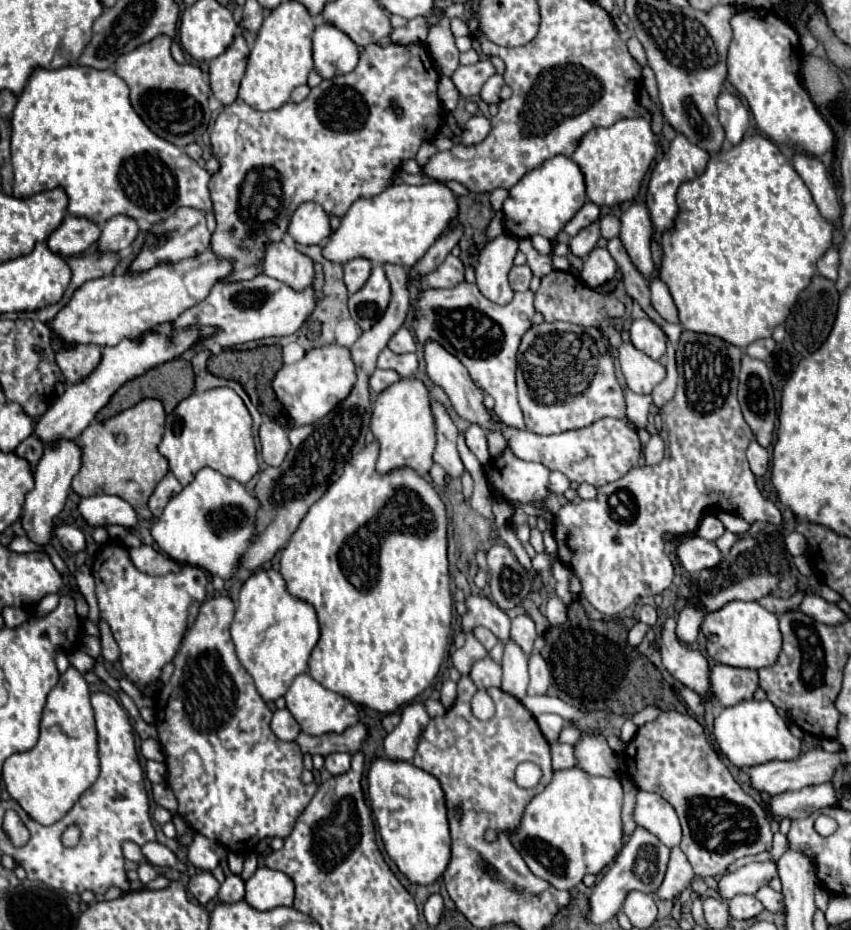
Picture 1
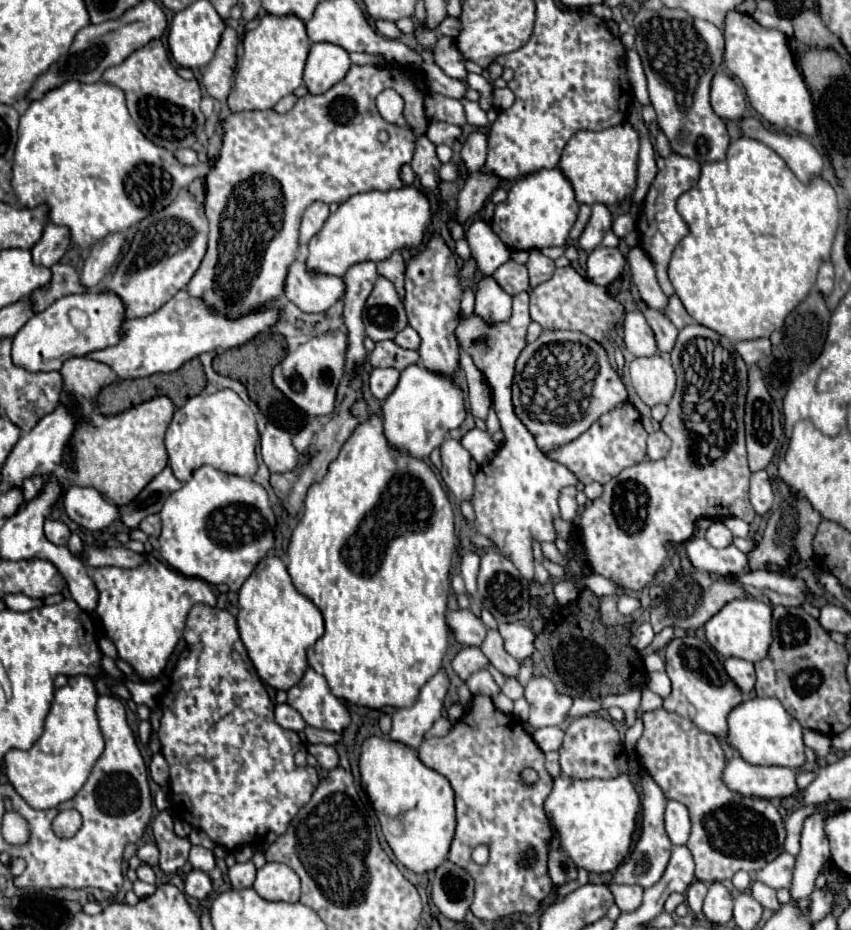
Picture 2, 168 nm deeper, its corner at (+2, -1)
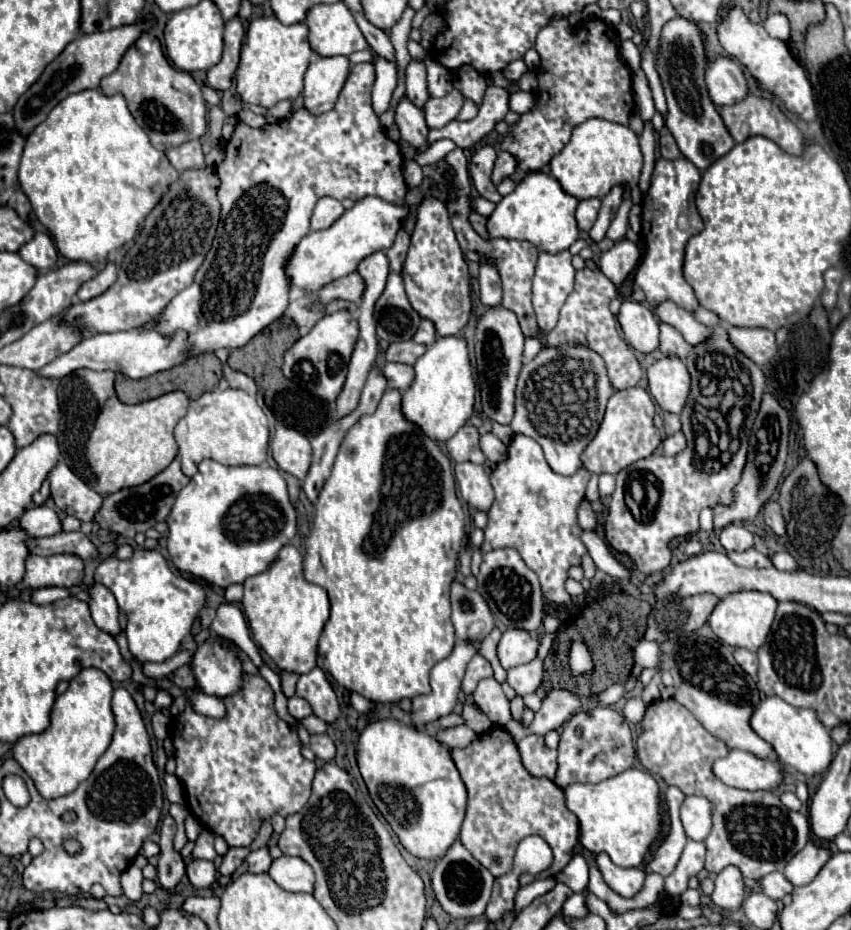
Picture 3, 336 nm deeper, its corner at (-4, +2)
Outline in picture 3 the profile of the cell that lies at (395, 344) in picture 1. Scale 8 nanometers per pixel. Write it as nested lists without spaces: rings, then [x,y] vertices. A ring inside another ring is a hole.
[[[421,320],[421,326],[419,326],[417,334],[413,336],[413,340],[419,342],[419,344],[425,344],[425,346],[431,346],[437,340],[435,324],[431,320]]]

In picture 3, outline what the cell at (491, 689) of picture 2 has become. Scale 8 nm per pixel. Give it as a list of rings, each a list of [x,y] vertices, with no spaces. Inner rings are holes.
[[[495,678],[481,680],[477,690],[473,692],[473,700],[479,706],[479,710],[493,722],[493,724],[507,724],[511,720],[509,712],[509,700],[505,698],[501,684]]]

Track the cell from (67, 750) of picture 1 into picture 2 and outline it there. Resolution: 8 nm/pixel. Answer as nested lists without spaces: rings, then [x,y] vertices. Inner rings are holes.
[[[69,677],[67,685],[55,691],[49,715],[45,719],[45,731],[29,751],[11,749],[5,755],[5,773],[15,791],[33,809],[53,809],[77,795],[93,769],[93,763],[103,751],[103,735],[95,715],[97,689],[91,677]]]

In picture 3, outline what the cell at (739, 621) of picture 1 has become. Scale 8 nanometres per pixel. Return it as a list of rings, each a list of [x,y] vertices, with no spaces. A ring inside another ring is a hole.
[[[741,590],[727,594],[721,598],[715,606],[715,610],[709,616],[711,630],[729,646],[733,648],[747,648],[751,652],[757,652],[759,644],[767,638],[767,632],[771,628],[771,622],[775,618],[777,600],[769,592],[757,592],[757,590]]]

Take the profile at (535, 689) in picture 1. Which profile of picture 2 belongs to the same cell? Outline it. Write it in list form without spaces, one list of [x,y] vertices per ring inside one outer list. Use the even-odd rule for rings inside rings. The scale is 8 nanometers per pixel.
[[[543,675],[529,679],[529,683],[525,685],[525,699],[531,707],[529,723],[535,729],[561,725],[567,719],[565,715],[573,703],[569,695],[559,695],[555,685]]]

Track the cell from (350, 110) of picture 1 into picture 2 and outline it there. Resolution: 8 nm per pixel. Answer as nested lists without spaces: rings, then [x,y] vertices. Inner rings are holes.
[[[391,63],[391,65],[351,65],[349,73],[339,81],[335,83],[329,91],[321,93],[321,95],[305,95],[301,97],[295,107],[291,111],[287,111],[285,115],[279,115],[275,113],[273,109],[267,109],[267,111],[241,111],[241,113],[235,113],[229,109],[229,105],[225,103],[221,107],[221,115],[219,115],[219,129],[223,131],[223,149],[221,149],[221,155],[217,159],[217,163],[213,165],[213,169],[209,171],[209,175],[205,177],[205,187],[207,187],[207,201],[205,201],[205,213],[207,213],[207,219],[209,219],[209,249],[207,249],[207,255],[205,259],[201,261],[201,267],[197,269],[197,273],[193,275],[193,279],[189,281],[187,285],[187,291],[193,295],[193,297],[203,297],[205,303],[209,307],[213,307],[215,311],[223,313],[223,315],[229,315],[231,319],[235,319],[237,315],[245,315],[265,303],[269,303],[271,299],[277,299],[283,295],[283,281],[285,281],[285,275],[287,275],[287,267],[289,263],[297,257],[297,223],[303,215],[303,211],[313,203],[313,201],[323,201],[323,203],[345,203],[351,195],[355,193],[367,193],[367,191],[391,191],[391,189],[401,189],[403,187],[403,181],[399,177],[399,169],[401,165],[405,163],[411,163],[413,159],[413,153],[415,153],[415,141],[425,135],[429,123],[427,123],[427,115],[425,115],[425,95],[427,95],[427,85],[423,81],[423,73],[415,67],[403,67],[403,65],[397,65],[397,63]],[[383,89],[395,89],[403,99],[405,99],[405,119],[407,119],[407,125],[403,127],[397,127],[397,125],[389,125],[381,119],[381,115],[377,113],[377,107],[375,107],[375,99],[371,95],[379,95]],[[379,131],[387,131],[389,133],[389,139],[387,143],[381,143],[377,139],[377,133]]]

